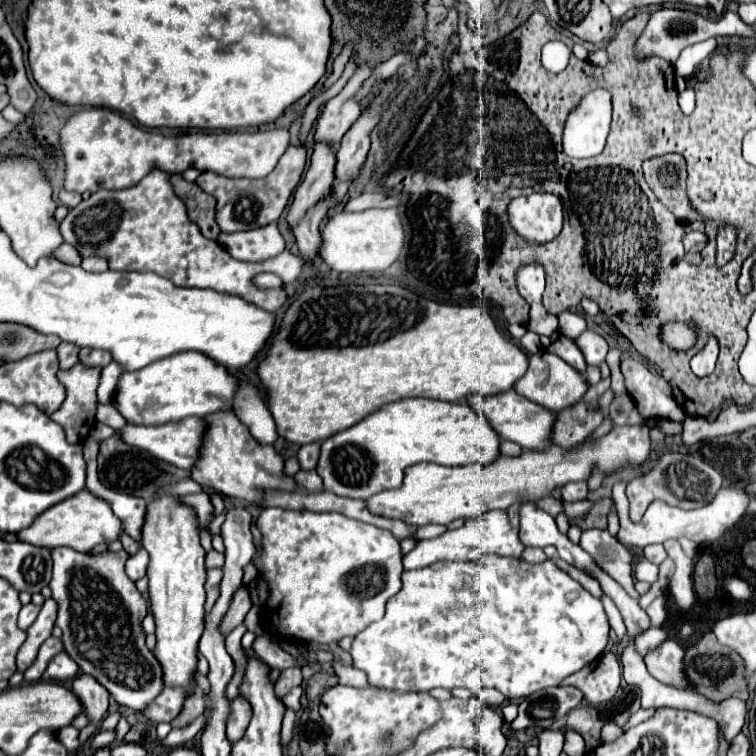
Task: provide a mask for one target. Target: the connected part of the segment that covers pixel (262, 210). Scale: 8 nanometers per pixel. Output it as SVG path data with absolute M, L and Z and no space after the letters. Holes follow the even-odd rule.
M290 146L286 154L280 158L276 168L260 180L250 180L250 178L224 178L212 172L202 172L196 178L196 184L212 194L216 198L216 222L220 226L220 232L232 234L232 232L242 232L242 230L252 230L266 226L270 222L276 222L280 214L284 212L286 204L292 198L294 188L300 184L302 172L306 166L306 150L302 146ZM230 204L230 206L228 206Z

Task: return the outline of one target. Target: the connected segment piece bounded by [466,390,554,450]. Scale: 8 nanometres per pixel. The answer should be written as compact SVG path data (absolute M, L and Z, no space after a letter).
M514 390L504 392L500 396L480 396L480 394L476 394L476 396L470 396L466 402L490 422L490 426L498 432L498 436L502 440L512 440L526 450L544 450L544 448L550 446L554 414L550 410L522 398Z

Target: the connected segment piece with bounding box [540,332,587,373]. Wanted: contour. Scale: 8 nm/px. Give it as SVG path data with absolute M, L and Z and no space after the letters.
M556 332L554 336L540 336L542 346L546 346L546 352L552 352L556 356L560 356L564 362L568 362L572 368L584 373L587 369L586 361L579 348L576 348L574 340Z

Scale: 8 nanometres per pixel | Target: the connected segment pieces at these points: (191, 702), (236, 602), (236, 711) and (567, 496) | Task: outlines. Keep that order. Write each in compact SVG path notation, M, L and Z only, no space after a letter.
M196 686L196 692L184 702L182 712L172 720L174 728L182 728L186 724L190 724L196 716L200 716L200 712L204 710L204 696L202 696L202 688Z
M244 586L244 588L240 588L240 590L236 592L236 596L234 596L232 602L230 602L230 608L228 608L228 612L226 612L224 620L222 620L222 632L228 634L234 626L238 626L240 622L244 622L244 618L246 618L246 614L248 614L250 608L252 608L250 592L248 592L248 588Z
M236 696L232 700L232 714L228 716L228 724L226 724L226 734L232 742L240 740L244 736L246 726L250 722L250 716L252 716L250 702L244 696Z
M572 482L572 484L564 484L564 488L562 488L562 498L568 502L584 500L586 496L588 496L588 484L586 482Z

